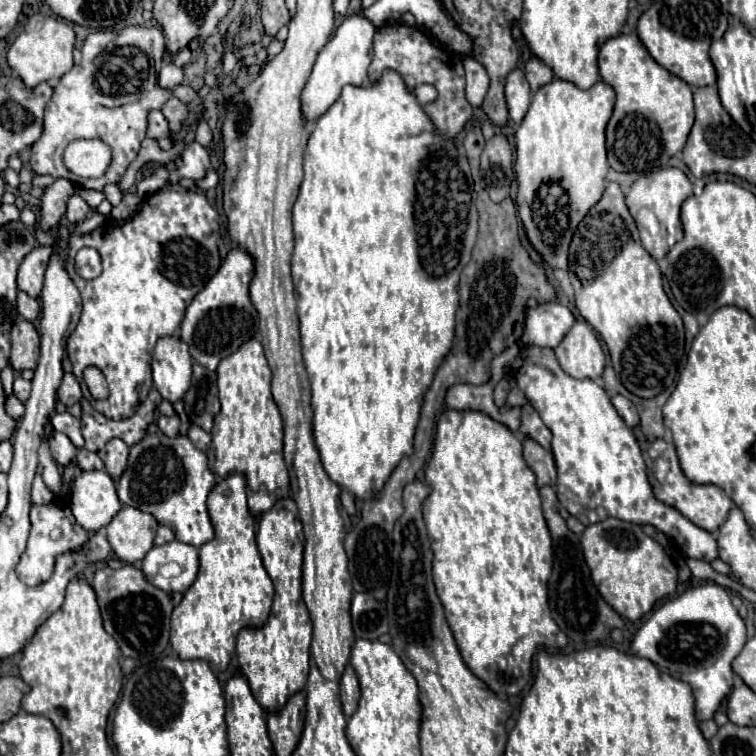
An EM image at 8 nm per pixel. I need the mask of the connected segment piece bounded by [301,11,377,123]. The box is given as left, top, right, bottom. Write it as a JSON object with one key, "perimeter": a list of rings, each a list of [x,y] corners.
{"perimeter":[[[361,11],[347,15],[343,19],[343,23],[335,29],[329,43],[319,51],[313,73],[311,73],[311,77],[305,85],[305,91],[301,95],[303,115],[305,115],[307,123],[311,123],[319,115],[323,115],[323,111],[327,111],[327,107],[331,107],[331,103],[335,103],[335,99],[339,99],[339,91],[347,83],[363,85],[367,81],[367,67],[373,59],[373,35],[375,35],[375,31],[377,31],[377,27]]]}

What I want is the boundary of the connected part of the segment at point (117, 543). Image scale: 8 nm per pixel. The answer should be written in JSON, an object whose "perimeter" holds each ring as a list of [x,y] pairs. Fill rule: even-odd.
{"perimeter":[[[123,507],[107,525],[107,541],[123,563],[135,563],[153,547],[157,527],[159,523],[151,513]]]}

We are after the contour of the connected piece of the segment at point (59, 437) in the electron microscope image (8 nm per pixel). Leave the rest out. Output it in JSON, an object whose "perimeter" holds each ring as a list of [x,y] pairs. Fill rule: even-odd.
{"perimeter":[[[53,431],[49,435],[49,447],[51,447],[51,453],[53,453],[53,459],[59,463],[59,465],[67,465],[69,461],[75,459],[75,445],[71,443],[71,439],[65,435],[65,433],[59,433],[59,431]]]}

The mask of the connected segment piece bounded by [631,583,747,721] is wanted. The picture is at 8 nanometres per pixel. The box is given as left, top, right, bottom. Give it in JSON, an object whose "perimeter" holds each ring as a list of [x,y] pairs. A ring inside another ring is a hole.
{"perimeter":[[[705,583],[701,587],[687,589],[685,593],[677,595],[675,599],[665,601],[659,609],[655,609],[653,615],[647,619],[647,623],[639,629],[631,645],[631,653],[651,659],[651,663],[655,663],[661,671],[667,671],[675,679],[687,681],[697,701],[697,719],[703,721],[703,719],[711,719],[717,707],[721,705],[721,701],[727,697],[727,693],[731,693],[731,685],[735,677],[731,669],[731,661],[741,651],[745,641],[747,641],[745,623],[739,617],[737,609],[733,607],[729,593],[717,583]]]}

